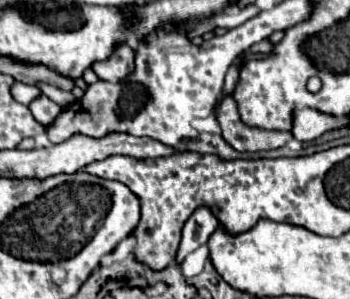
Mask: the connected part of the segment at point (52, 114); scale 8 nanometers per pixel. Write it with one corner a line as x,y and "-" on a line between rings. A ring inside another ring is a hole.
41,96
41,98
37,98
35,102
31,102
29,104
29,110
31,110
31,114
33,114
33,118
41,124
41,126
45,126
45,128
49,128
55,120
57,120
57,114
61,114
61,106
57,106
53,100
49,100
47,96

